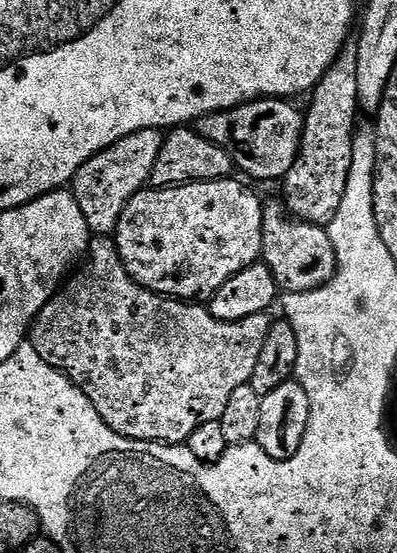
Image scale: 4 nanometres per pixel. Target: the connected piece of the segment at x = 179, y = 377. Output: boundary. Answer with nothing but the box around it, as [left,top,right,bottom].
[28,236,272,444]

